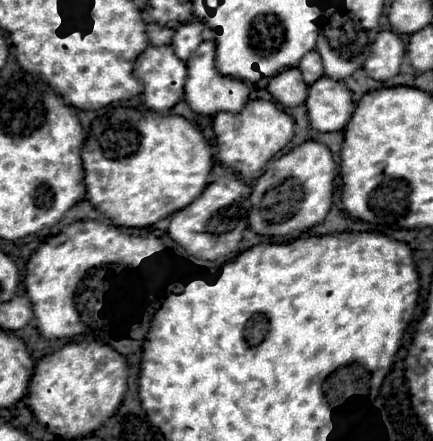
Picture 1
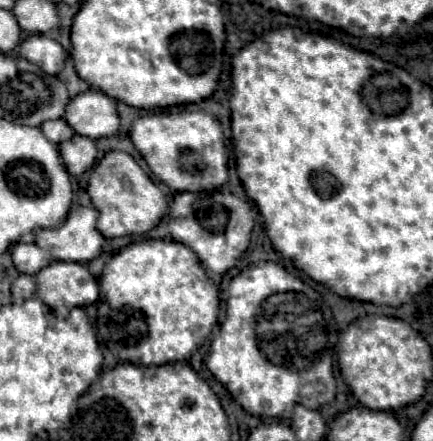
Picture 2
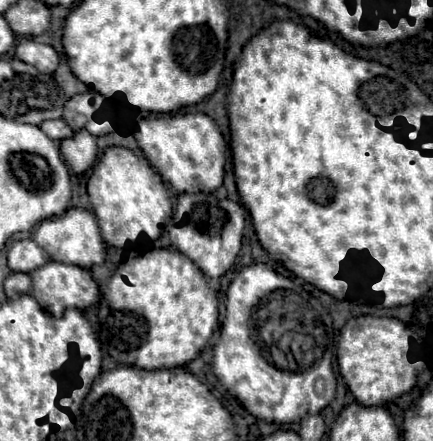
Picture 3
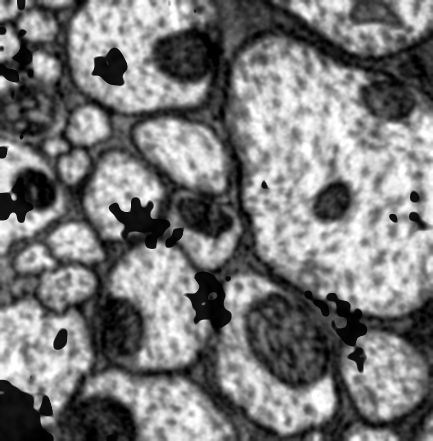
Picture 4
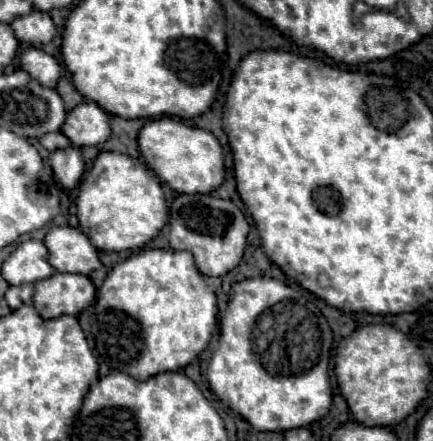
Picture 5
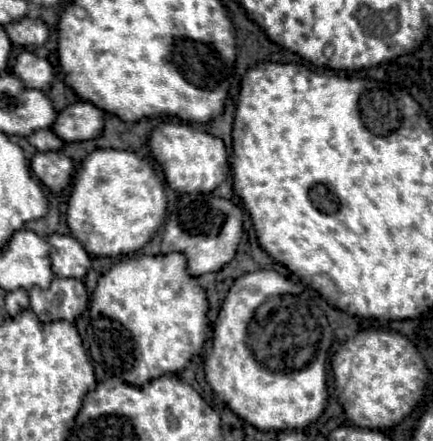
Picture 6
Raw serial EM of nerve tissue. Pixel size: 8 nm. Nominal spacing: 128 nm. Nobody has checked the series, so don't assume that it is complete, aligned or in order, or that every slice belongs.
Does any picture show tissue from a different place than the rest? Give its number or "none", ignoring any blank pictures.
none

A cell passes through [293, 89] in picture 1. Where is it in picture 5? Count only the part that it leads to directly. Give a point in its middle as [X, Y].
[67, 166]

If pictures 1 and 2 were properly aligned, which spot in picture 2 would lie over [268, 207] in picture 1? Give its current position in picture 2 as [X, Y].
[198, 173]

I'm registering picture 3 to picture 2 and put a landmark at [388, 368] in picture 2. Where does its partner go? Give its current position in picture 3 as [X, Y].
[382, 360]

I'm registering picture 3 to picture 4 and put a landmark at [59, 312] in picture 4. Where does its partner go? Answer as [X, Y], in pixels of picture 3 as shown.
[59, 317]

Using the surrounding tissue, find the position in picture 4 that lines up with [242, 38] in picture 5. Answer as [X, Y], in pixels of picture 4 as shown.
[236, 26]

